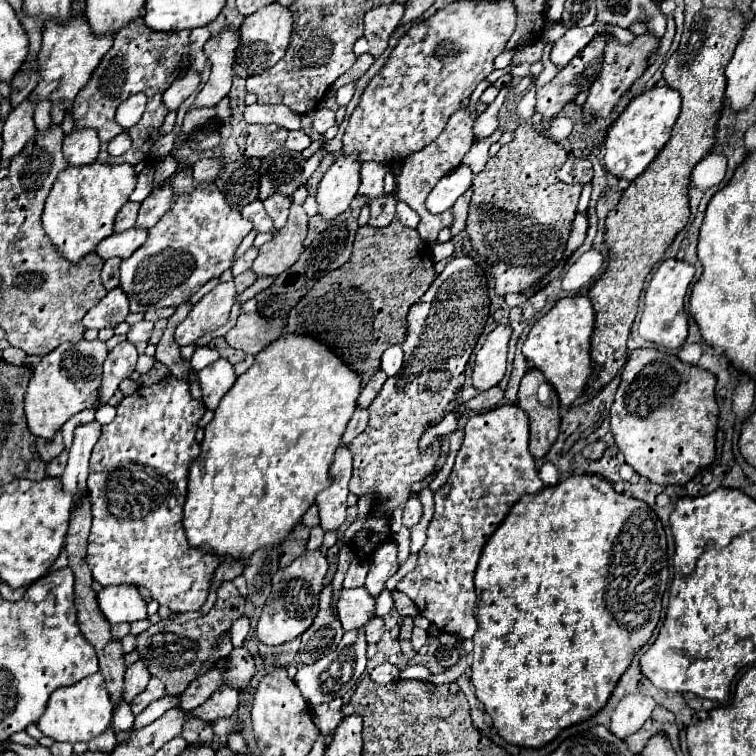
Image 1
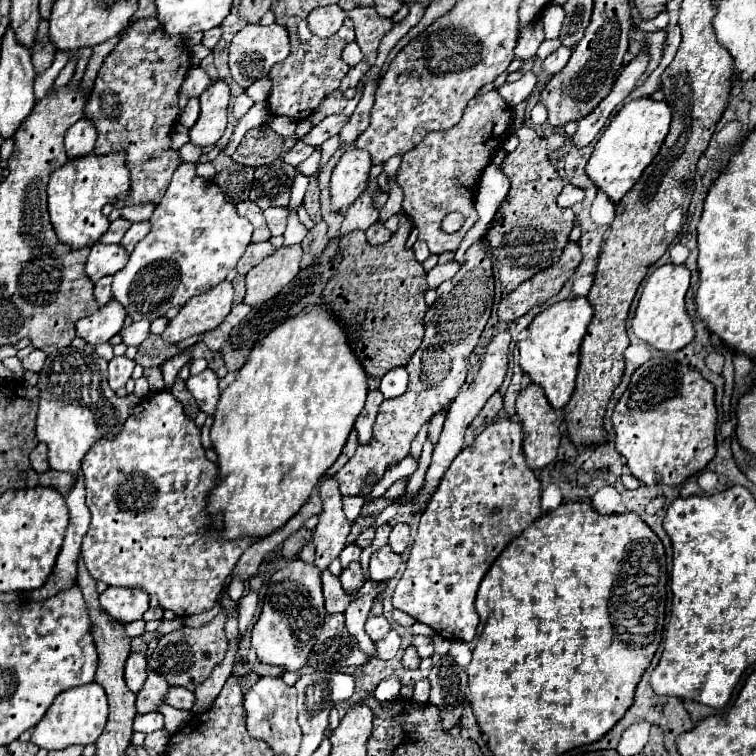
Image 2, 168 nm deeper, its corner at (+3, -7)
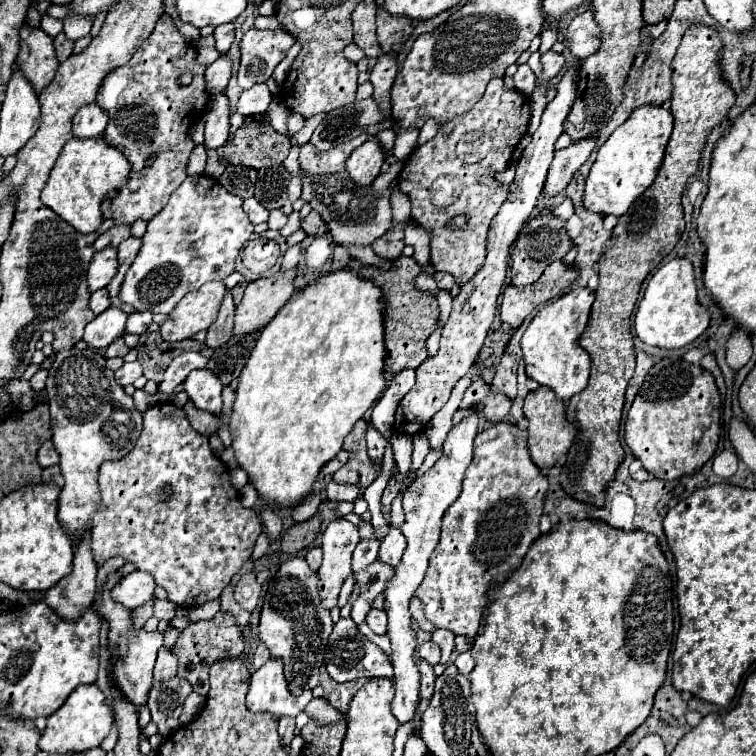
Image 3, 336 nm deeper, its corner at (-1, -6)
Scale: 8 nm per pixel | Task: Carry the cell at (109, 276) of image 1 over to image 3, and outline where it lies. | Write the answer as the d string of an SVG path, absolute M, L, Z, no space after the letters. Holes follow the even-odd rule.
M100 289L100 291L96 291L96 293L90 297L90 309L94 311L94 315L100 315L100 313L106 311L108 307L110 307L110 299L108 299L106 289Z

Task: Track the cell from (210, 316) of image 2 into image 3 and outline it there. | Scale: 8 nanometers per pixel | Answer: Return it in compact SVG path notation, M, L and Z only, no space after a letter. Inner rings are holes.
M212 281L200 287L200 291L186 295L160 325L160 335L166 341L182 341L202 329L208 329L218 315L222 295L226 291L228 289L220 281Z

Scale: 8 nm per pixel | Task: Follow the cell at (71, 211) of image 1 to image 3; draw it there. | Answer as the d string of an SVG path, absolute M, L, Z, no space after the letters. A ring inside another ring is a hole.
M72 137L64 151L60 153L60 159L56 161L56 167L52 169L52 175L48 179L48 185L42 191L42 203L50 207L54 213L58 213L66 223L76 227L80 233L92 233L102 223L100 203L102 197L110 191L120 189L128 181L130 163L128 159L108 145L104 137L94 139L78 139Z

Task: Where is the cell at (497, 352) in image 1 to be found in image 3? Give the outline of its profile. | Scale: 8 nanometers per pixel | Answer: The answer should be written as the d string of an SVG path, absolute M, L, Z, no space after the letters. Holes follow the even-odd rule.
M472 413L470 417L466 417L462 423L454 425L452 431L448 433L448 439L444 441L444 453L442 457L434 463L434 467L430 471L426 471L422 477L416 477L412 481L412 485L404 491L404 513L406 513L406 521L402 525L402 533L408 541L406 551L400 559L400 563L394 567L394 575L388 581L386 589L384 589L384 597L386 597L386 605L384 611L388 613L388 631L386 635L390 637L392 643L392 667L394 667L394 685L396 685L396 695L392 701L392 713L394 717L400 721L400 725L414 721L414 729L412 735L420 737L420 717L418 717L418 703L420 703L420 671L418 671L418 663L416 659L416 631L412 627L412 615L410 615L410 599L414 597L416 589L420 587L426 567L428 567L428 557L432 555L432 551L438 545L440 539L440 521L442 515L446 511L448 505L452 505L454 499L458 499L460 491L462 491L462 479L464 479L464 471L468 469L468 463L472 459L472 443L476 437L476 427L478 427L478 415Z

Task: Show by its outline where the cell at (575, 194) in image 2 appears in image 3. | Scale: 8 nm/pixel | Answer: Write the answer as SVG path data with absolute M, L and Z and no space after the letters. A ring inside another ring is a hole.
M564 199L558 207L554 207L554 215L560 217L562 221L568 221L574 215L574 205L570 199Z

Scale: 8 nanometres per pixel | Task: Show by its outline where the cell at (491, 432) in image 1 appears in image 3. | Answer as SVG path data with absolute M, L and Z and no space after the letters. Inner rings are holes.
M500 421L476 435L474 457L470 467L466 469L466 475L462 481L462 493L446 509L442 517L440 543L430 555L426 577L420 589L416 591L416 597L422 601L426 617L436 627L448 629L454 635L466 635L470 639L476 635L482 621L484 605L488 603L486 593L494 589L496 583L504 583L504 579L508 579L508 575L520 567L530 545L534 543L534 539L540 537L538 521L542 515L542 501L546 491L548 491L546 477L542 477L538 467L530 461L528 447L526 447L526 431L518 429L512 423Z

